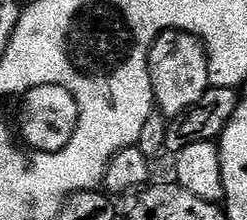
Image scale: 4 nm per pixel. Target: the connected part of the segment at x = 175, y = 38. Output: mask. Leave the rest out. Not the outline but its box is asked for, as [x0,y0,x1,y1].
[148,32,212,120]

